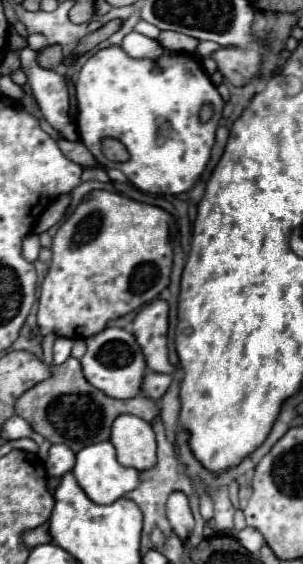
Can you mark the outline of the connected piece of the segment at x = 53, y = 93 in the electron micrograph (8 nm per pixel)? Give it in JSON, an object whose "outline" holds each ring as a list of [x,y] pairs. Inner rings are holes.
{"outline":[[[24,48],[20,54],[22,68],[26,71],[28,82],[34,87],[34,96],[40,104],[44,118],[54,126],[74,126],[70,122],[70,100],[66,78],[58,70],[42,68],[36,62],[36,52],[32,48]]]}

